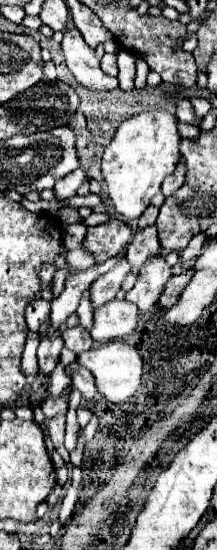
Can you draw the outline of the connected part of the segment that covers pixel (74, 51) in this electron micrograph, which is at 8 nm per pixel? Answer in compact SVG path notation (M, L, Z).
M76 27L64 33L60 45L66 57L66 65L80 85L92 91L112 91L118 87L118 79L108 77L100 69L100 59L96 57L94 49L88 43L84 43L84 37L80 37L80 31L76 31Z

